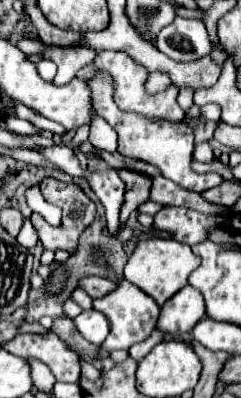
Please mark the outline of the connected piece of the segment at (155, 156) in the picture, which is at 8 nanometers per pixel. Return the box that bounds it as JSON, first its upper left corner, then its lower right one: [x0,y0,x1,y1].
[86,74,222,192]

